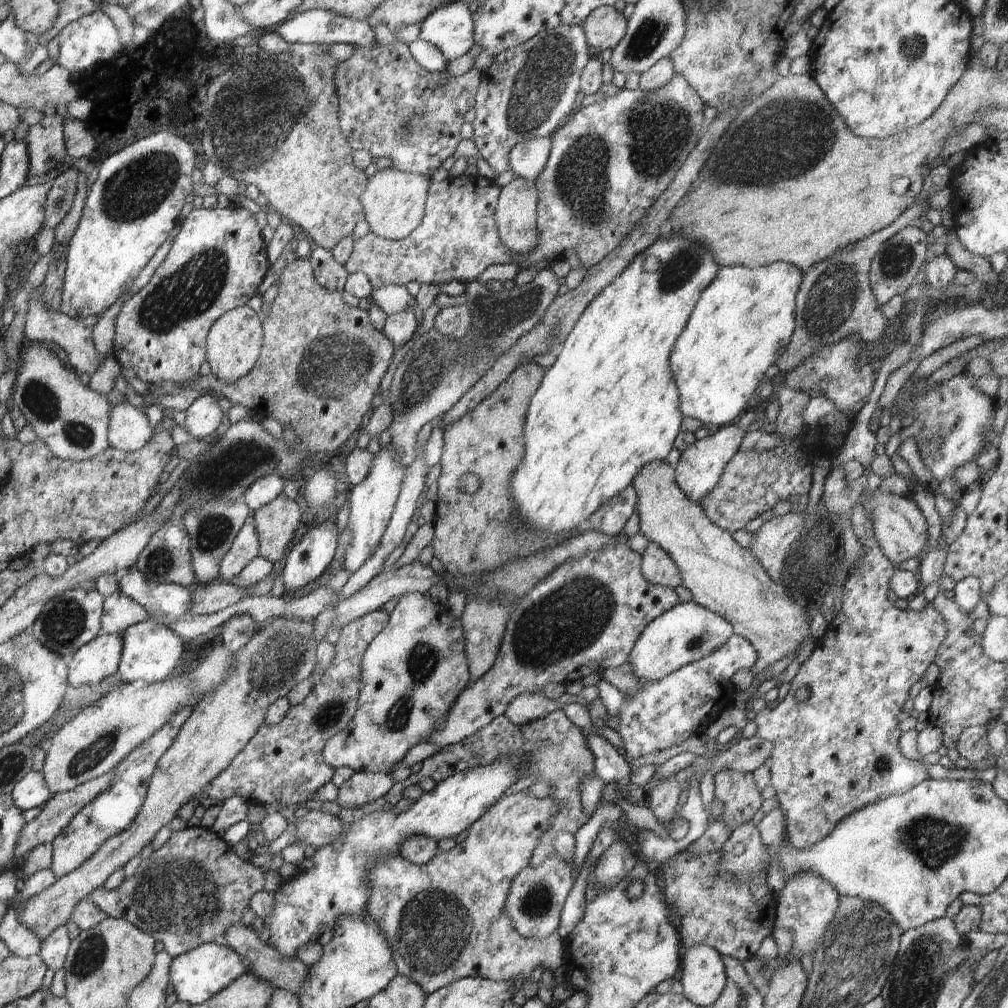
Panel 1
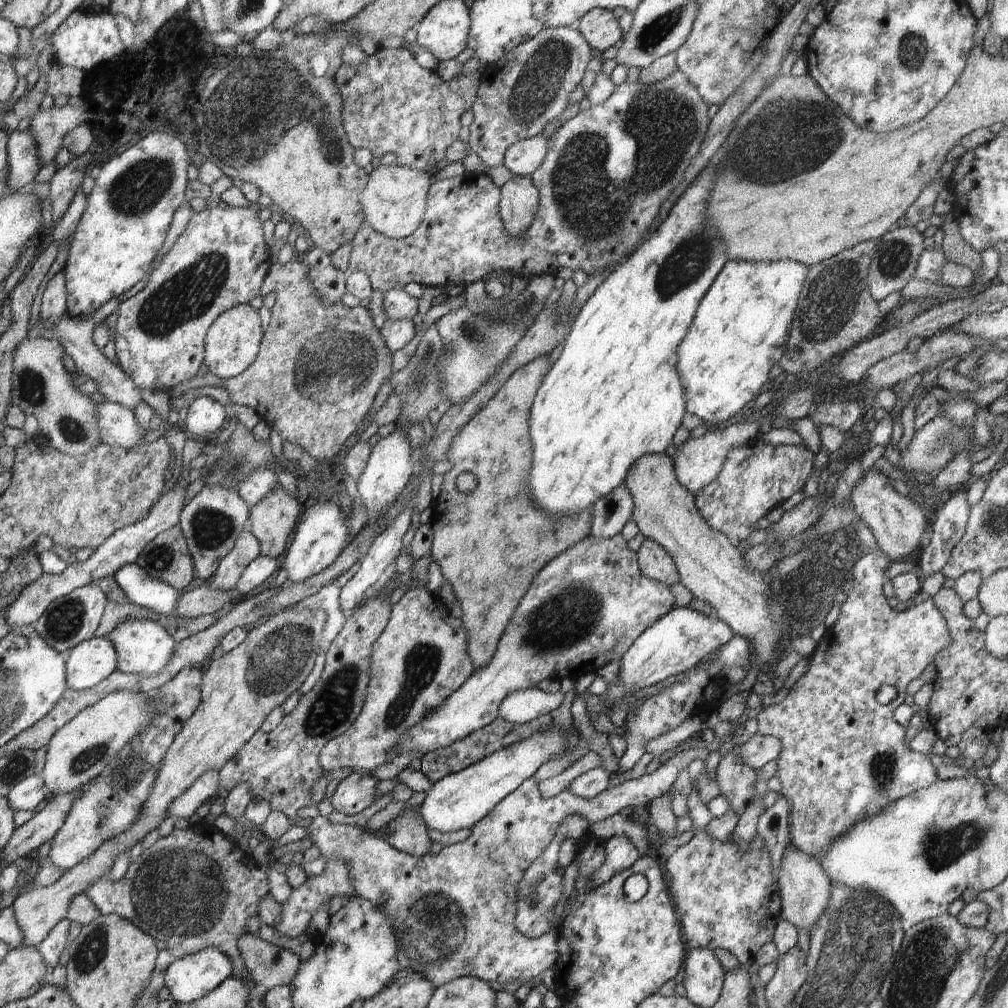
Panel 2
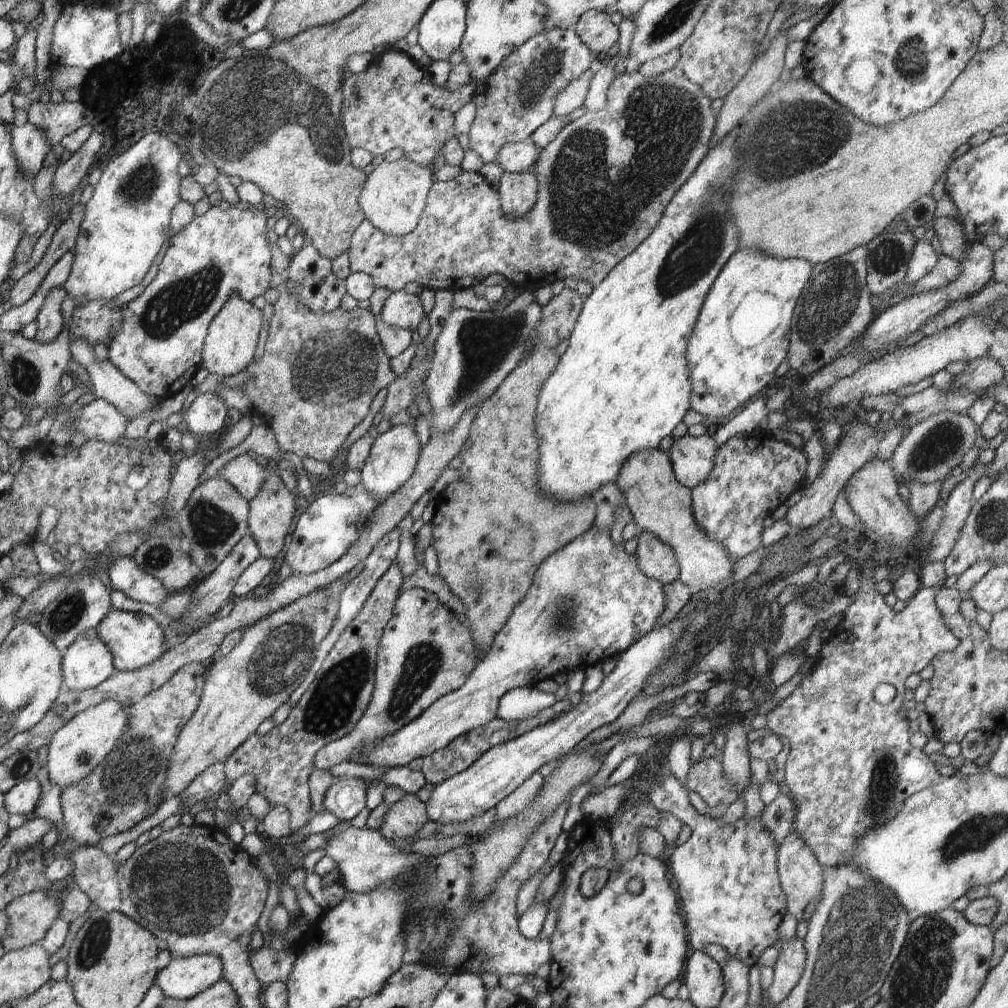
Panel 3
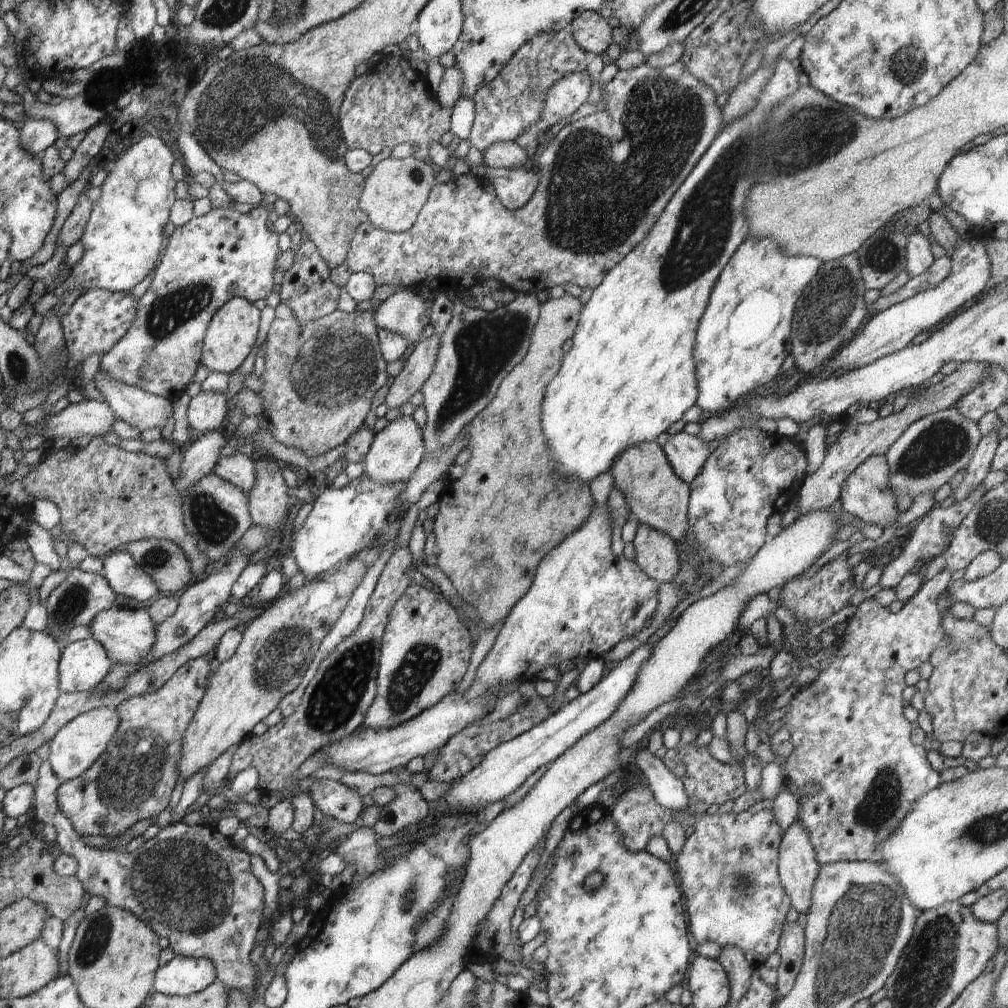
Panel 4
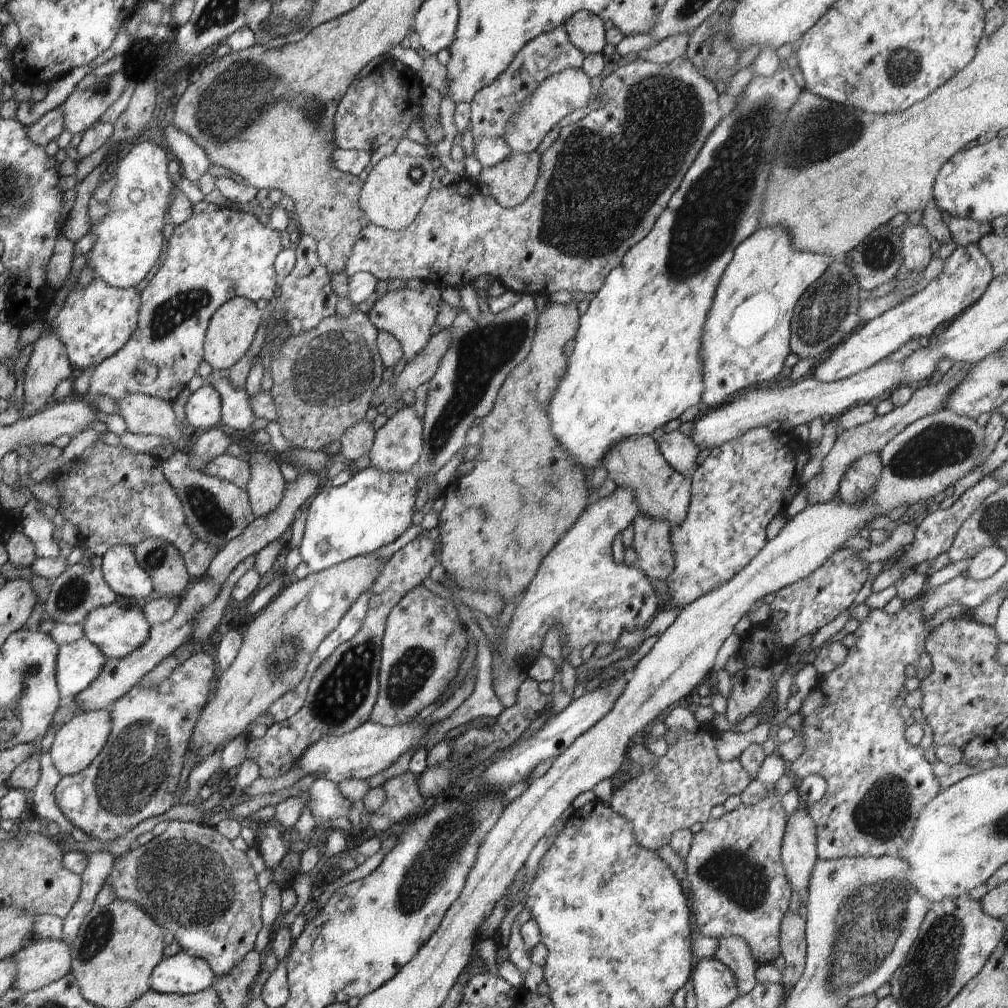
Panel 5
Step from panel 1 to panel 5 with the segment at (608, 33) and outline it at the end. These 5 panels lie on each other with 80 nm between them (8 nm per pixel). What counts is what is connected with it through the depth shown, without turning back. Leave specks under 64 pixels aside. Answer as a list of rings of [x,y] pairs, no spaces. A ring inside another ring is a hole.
[[[581,10],[563,22],[570,42],[585,55],[602,53],[606,43],[604,21],[594,13]]]

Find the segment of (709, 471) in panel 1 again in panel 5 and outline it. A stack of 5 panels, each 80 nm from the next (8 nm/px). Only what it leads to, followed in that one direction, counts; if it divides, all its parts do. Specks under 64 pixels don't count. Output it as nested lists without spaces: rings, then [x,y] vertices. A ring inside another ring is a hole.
[[[680,431],[664,433],[657,441],[658,450],[665,461],[679,473],[691,478],[696,466],[696,458],[700,449],[696,443]]]

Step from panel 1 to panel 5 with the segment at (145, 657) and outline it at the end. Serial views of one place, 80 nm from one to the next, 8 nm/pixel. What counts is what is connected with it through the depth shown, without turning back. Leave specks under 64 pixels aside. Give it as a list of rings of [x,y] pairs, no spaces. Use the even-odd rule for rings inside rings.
[[[116,601],[108,606],[94,607],[82,619],[81,624],[84,637],[95,644],[107,659],[124,658],[132,651],[139,649],[149,637],[152,628],[140,607],[128,608],[116,603]]]

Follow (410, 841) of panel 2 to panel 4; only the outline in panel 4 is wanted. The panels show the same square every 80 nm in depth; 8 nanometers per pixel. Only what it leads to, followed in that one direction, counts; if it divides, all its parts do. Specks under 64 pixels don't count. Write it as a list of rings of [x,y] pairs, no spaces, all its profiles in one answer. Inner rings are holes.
[[[411,784],[393,786],[395,797],[380,809],[379,818],[372,829],[379,836],[392,836],[408,824],[416,824],[432,812],[420,791]]]

